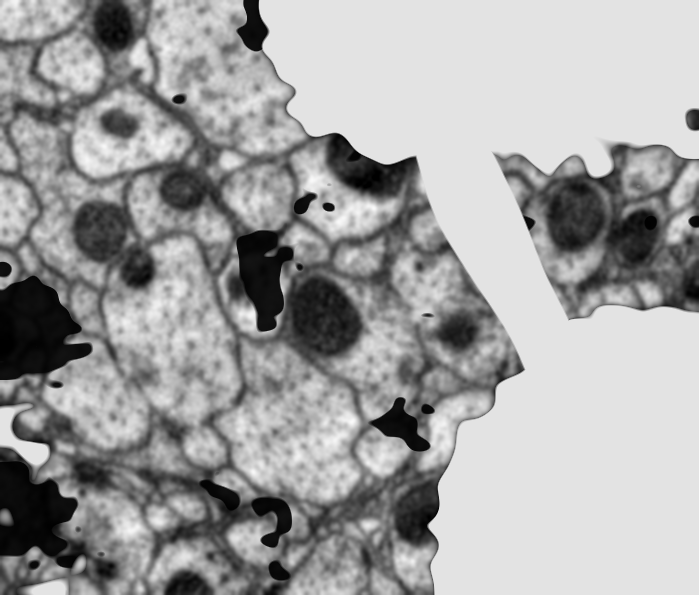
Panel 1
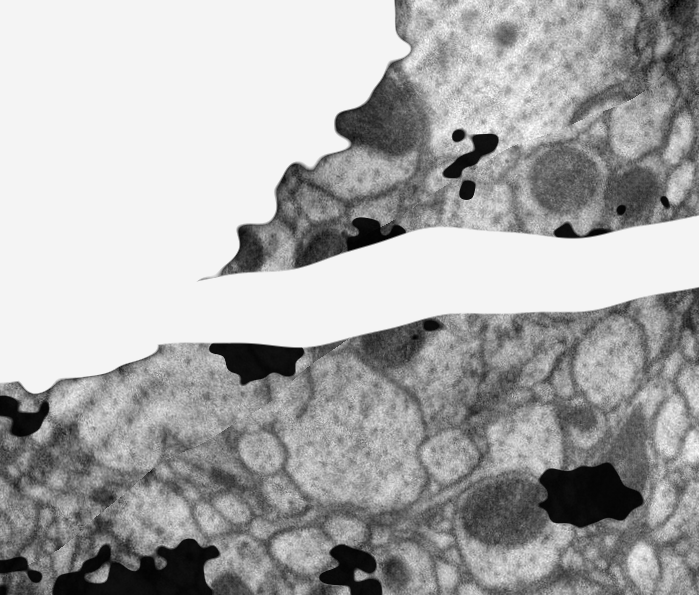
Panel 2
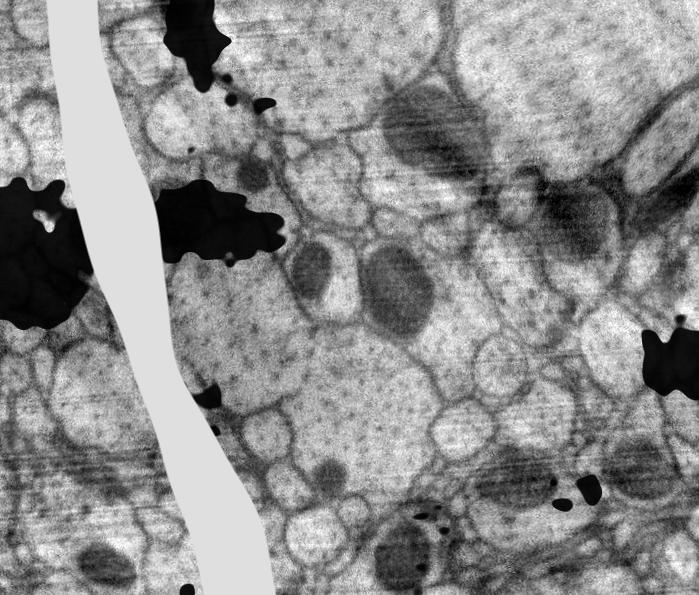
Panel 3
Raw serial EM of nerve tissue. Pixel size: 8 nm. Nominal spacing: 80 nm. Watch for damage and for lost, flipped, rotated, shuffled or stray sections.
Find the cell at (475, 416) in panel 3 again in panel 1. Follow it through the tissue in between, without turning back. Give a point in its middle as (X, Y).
(383, 449)

